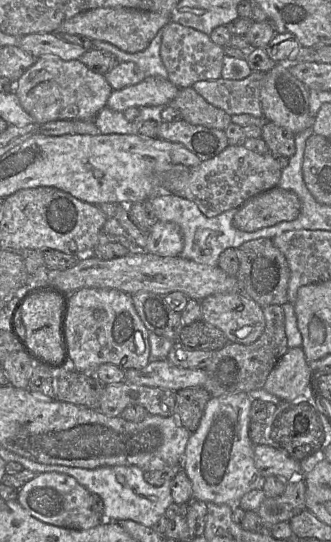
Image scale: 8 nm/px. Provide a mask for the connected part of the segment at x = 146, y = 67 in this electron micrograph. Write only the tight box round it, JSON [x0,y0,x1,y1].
[93,29,168,79]

